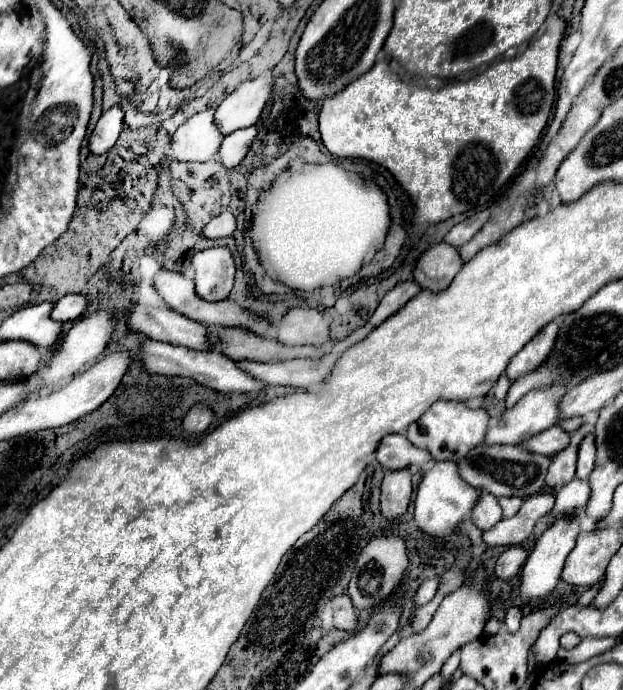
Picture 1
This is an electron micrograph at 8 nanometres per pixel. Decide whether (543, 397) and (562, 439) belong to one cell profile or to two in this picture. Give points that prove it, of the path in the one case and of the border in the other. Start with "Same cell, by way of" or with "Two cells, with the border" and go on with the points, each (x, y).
Two cells, with the border (521, 445), (524, 443), (524, 440), (558, 424)

